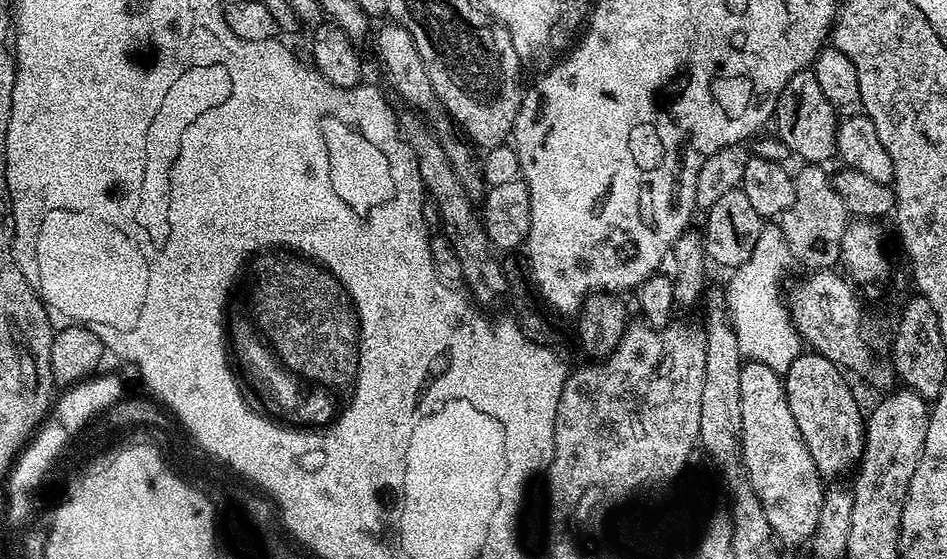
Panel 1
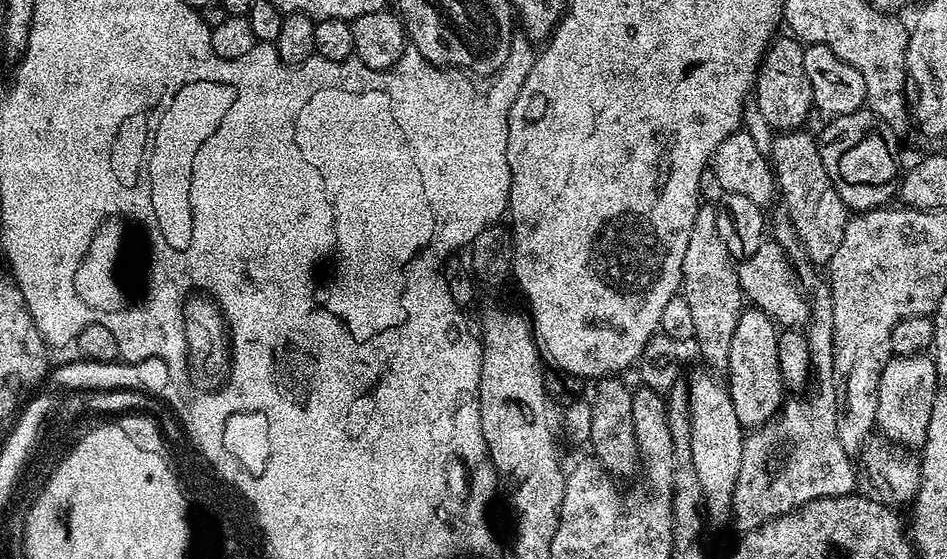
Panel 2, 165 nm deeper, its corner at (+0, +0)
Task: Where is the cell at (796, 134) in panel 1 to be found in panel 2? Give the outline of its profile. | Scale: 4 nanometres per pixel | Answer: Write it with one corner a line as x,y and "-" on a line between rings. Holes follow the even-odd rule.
784,35
773,39
764,53
764,60
756,74
754,103
758,110
762,110
762,115
773,130
796,130
803,125
800,123
814,112
814,105
810,78
806,78
805,45
791,35

